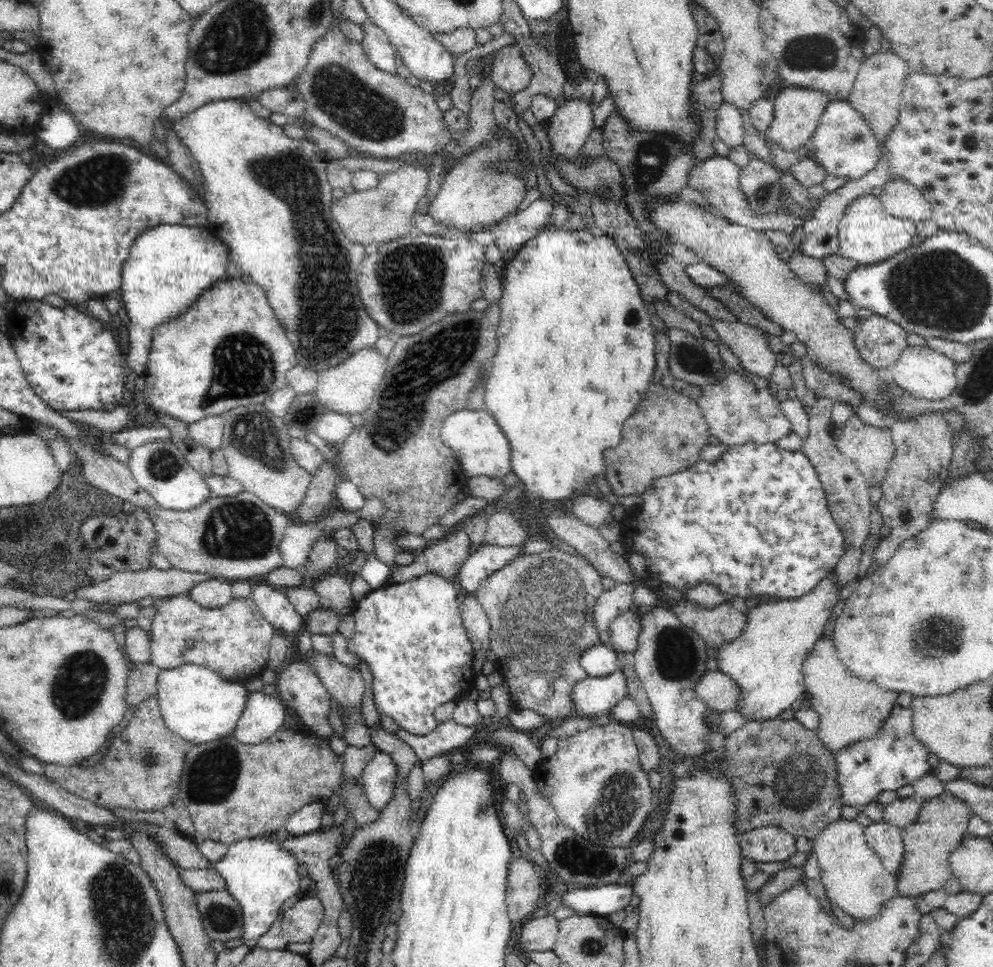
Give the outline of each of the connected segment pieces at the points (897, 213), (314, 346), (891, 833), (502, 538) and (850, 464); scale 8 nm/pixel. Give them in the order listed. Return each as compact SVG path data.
M902 179L886 183L877 197L885 212L894 218L918 222L932 217L931 207L924 195Z
M236 99L210 100L210 102L200 105L184 118L175 120L170 125L182 145L186 146L196 159L198 168L202 173L203 200L207 208L206 228L224 242L224 245L228 248L230 262L238 264L242 273L252 277L253 283L264 291L274 316L282 325L284 334L295 351L298 364L305 367L310 366L312 370L319 373L321 370L332 368L332 366L344 362L346 358L352 357L358 350L372 347L379 339L378 325L364 311L364 305L362 305L360 296L358 296L358 286L356 286L359 267L366 251L362 246L353 246L342 233L340 226L334 221L330 208L333 202L332 193L330 193L332 187L330 187L326 177L327 157L320 150L320 147L307 136L300 139L286 136L280 125L275 125L269 118L260 119L252 113L248 103L237 102Z
M880 821L865 828L865 837L869 847L878 855L883 867L893 875L900 870L904 843L901 830L896 826Z
M498 507L494 515L487 520L485 544L500 545L502 548L520 547L532 534L520 524L509 509Z
M826 398L816 399L814 406L810 409L808 436L803 439L800 451L808 457L810 464L814 467L818 479L820 479L826 495L826 507L838 525L844 537L846 545L845 553L840 557L838 564L833 568L835 570L838 588L858 577L858 566L862 558L864 545L870 534L870 497L868 495L869 486L866 483L864 475L858 470L854 461L846 458L837 449L834 439L831 435L832 426L830 424L830 415L832 412L832 403Z

